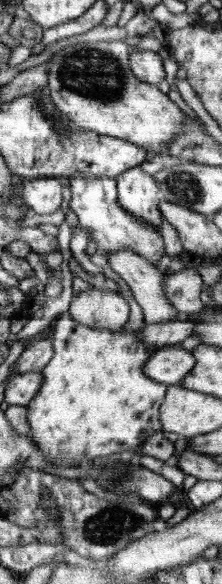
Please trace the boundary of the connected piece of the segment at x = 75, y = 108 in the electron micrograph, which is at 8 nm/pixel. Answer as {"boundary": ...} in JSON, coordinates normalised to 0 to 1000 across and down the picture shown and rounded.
{"boundary":[[[550,70],[356,75],[248,89],[212,113],[212,158],[243,180],[320,207],[329,219],[410,224],[437,231],[563,240],[644,250],[667,262],[757,264],[779,233],[833,226],[833,193],[707,146],[653,142],[608,132],[581,108],[590,84]]]}

